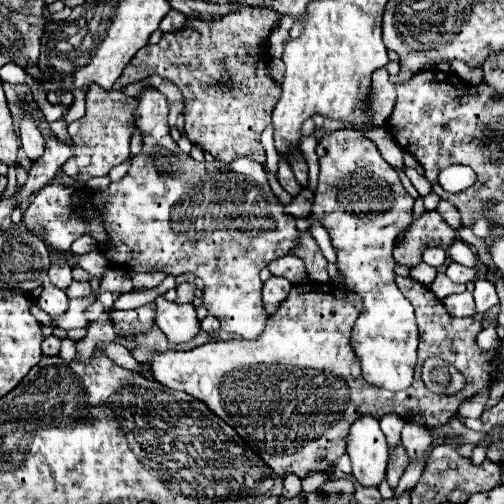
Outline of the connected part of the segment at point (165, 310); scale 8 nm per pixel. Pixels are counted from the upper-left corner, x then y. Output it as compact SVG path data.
M163 294L155 298L155 324L173 344L187 342L199 332L196 308L191 303L169 302Z

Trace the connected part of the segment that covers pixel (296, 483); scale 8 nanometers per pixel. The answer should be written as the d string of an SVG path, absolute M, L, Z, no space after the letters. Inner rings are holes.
M287 472L287 476L283 478L283 484L285 484L285 488L283 488L283 496L285 498L287 496L295 496L295 494L301 492L301 478L293 476L293 472Z

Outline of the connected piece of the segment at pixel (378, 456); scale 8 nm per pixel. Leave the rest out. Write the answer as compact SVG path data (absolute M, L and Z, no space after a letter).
M365 414L353 422L347 436L347 454L353 464L353 476L363 486L379 486L379 482L385 478L385 468L387 468L387 440L385 434L381 432L377 418Z

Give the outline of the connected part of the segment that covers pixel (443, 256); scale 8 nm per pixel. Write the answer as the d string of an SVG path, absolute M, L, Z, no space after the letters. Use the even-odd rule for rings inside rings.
M427 248L423 252L423 262L427 262L429 266L441 268L447 262L447 252L443 248Z

